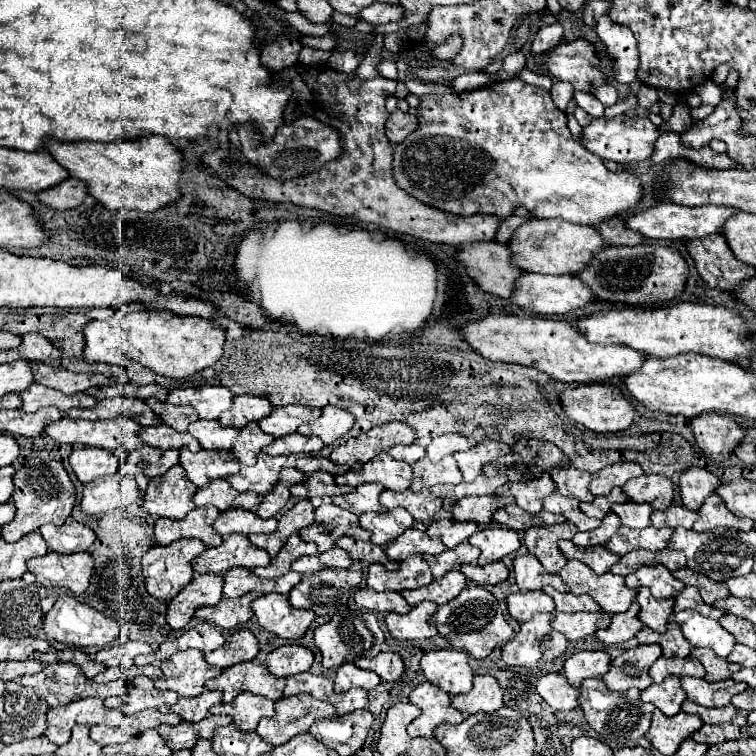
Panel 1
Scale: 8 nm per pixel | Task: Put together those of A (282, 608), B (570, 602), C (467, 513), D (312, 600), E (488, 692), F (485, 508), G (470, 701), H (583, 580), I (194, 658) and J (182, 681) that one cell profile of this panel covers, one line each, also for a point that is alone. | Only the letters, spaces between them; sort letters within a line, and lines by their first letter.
A
B
C F
D
E G
H
I J

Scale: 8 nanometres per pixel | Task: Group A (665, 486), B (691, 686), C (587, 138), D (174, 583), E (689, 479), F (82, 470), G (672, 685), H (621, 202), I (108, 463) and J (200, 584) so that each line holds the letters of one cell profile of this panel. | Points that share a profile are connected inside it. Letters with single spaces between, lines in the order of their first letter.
A
B
C
D
E
F I
G
H
J

